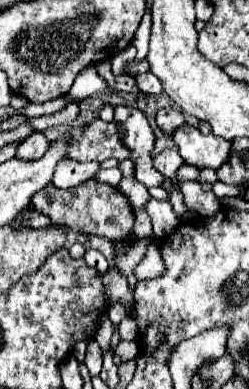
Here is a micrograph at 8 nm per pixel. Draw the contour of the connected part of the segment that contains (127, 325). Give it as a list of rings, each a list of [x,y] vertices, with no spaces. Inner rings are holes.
[[[124,317],[118,325],[118,335],[122,341],[136,341],[138,337],[138,327],[130,317]]]

